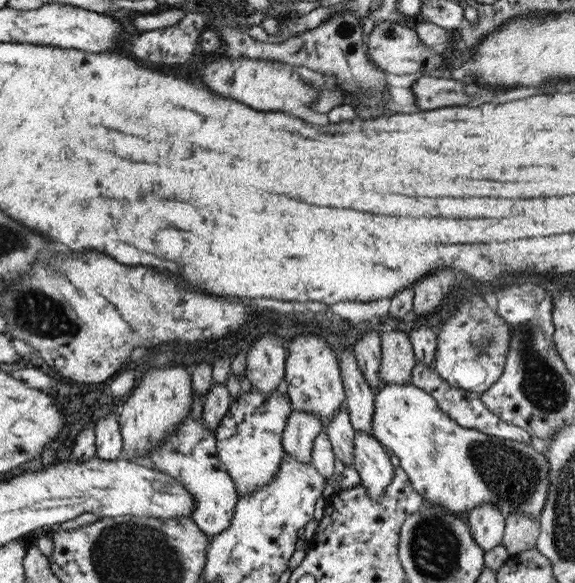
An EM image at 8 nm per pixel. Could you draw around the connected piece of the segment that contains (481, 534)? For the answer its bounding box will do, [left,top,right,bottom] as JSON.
[467,503,505,552]

